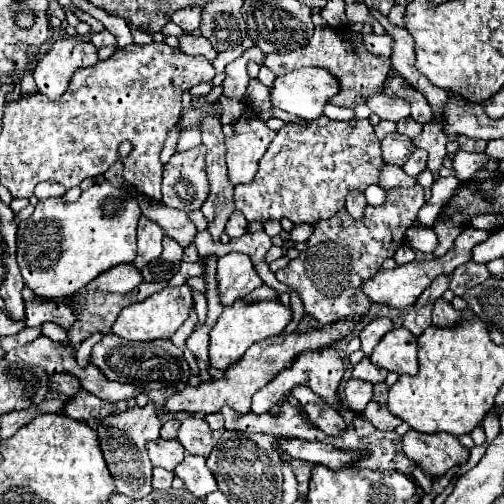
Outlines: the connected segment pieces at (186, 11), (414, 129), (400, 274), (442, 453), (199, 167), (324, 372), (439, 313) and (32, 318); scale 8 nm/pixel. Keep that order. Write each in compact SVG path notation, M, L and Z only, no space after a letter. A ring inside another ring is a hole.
M183 7L171 15L171 21L183 27L185 31L195 31L199 29L201 23L201 9L199 7Z
M411 117L397 121L397 131L399 131L399 133L403 133L403 135L415 137L415 135L419 135L419 131L421 131L421 129L423 129L423 125L421 125L421 123L415 123Z
M467 227L461 231L461 235L455 239L455 245L453 249L443 255L443 257L435 257L431 261L411 261L407 265L401 265L397 269L391 269L391 271L377 271L375 277L367 279L367 283L363 283L363 293L373 301L373 303L379 303L379 305L385 305L385 307L391 307L391 309L405 309L409 305L413 305L417 301L417 297L431 285L431 281L441 275L441 273L453 273L459 265L467 263L471 259L471 251L475 245L483 243L493 231L489 229L475 229L475 227Z
M409 429L403 435L403 453L417 461L429 475L445 475L453 465L469 459L469 449L465 449L457 437L443 431L423 435L415 429Z
M205 145L185 153L175 153L163 169L163 203L185 213L201 209L207 199L209 183L205 179Z
M327 347L327 351L307 351L307 355L299 355L299 359L295 363L291 363L291 367L287 367L287 371L281 371L275 379L271 379L271 383L267 383L267 387L261 387L255 395L253 395L253 407L251 411L255 413L267 413L275 403L279 403L281 395L291 391L295 385L307 385L311 387L317 395L321 395L331 407L335 407L335 391L339 389L341 377L343 377L343 361L337 355L335 347Z
M437 299L433 305L433 325L449 327L455 325L461 319L461 315L451 307L451 303L445 303L443 299Z
M23 289L23 299L25 299L25 315L27 315L27 325L31 327L39 327L45 321L53 321L67 329L73 321L75 315L71 313L71 309L65 303L55 303L55 301L47 301L47 299L39 299L31 293L31 289Z

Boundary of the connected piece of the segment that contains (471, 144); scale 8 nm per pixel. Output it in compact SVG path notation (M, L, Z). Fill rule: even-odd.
M459 135L457 137L457 141L461 143L461 147L463 147L463 151L483 151L485 149L485 141L481 141L481 139L467 139L465 135Z

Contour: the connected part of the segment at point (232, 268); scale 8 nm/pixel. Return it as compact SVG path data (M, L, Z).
M227 253L217 261L217 281L219 299L223 305L233 305L239 297L245 297L255 287L259 287L261 277L255 265L245 253Z

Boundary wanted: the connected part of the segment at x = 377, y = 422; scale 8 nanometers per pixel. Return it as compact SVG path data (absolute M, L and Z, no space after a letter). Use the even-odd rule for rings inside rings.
M371 401L371 403L367 405L367 409L363 411L363 415L365 415L375 427L379 427L381 431L391 431L391 429L395 429L397 425L403 423L399 417L391 415L391 411L389 411L387 405L379 405L377 401Z

